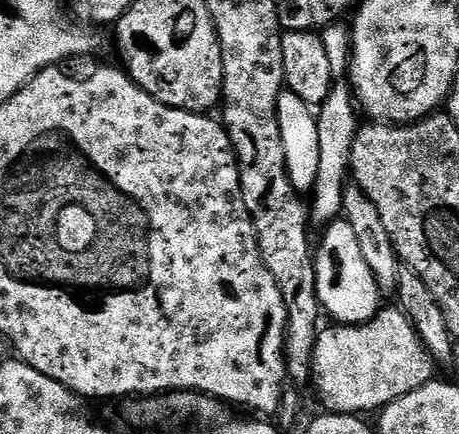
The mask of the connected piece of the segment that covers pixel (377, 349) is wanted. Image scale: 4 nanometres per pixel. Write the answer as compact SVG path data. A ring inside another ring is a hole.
M392 306L382 307L375 318L371 318L366 324L339 324L334 323L333 328L322 327L317 334L315 342L315 350L313 351L313 375L311 377L311 388L317 391L317 396L321 399L321 404L326 413L336 414L339 416L351 416L354 414L366 414L365 412L376 413L378 410L385 408L391 402L395 402L399 398L403 398L403 394L411 394L411 390L419 390L419 386L426 384L428 380L434 379L435 365L431 354L423 346L423 342L419 338L419 334L415 330L415 326L410 322L408 316L401 311L400 307Z

